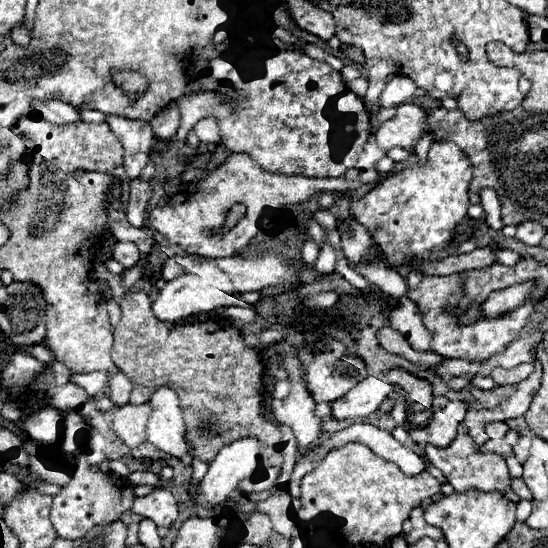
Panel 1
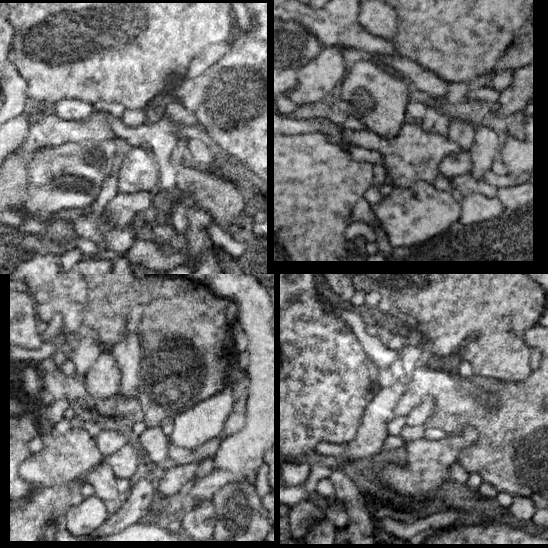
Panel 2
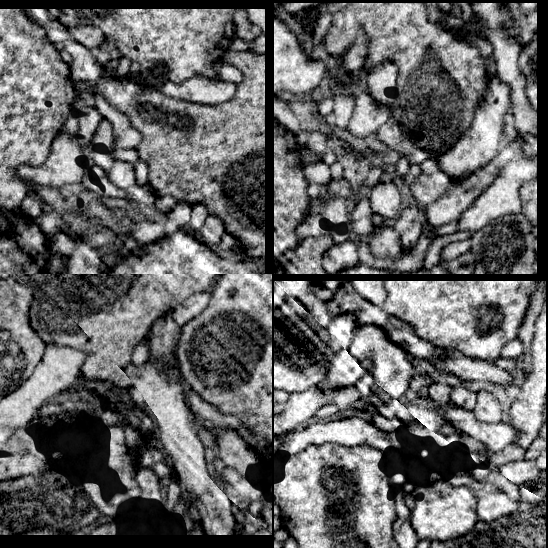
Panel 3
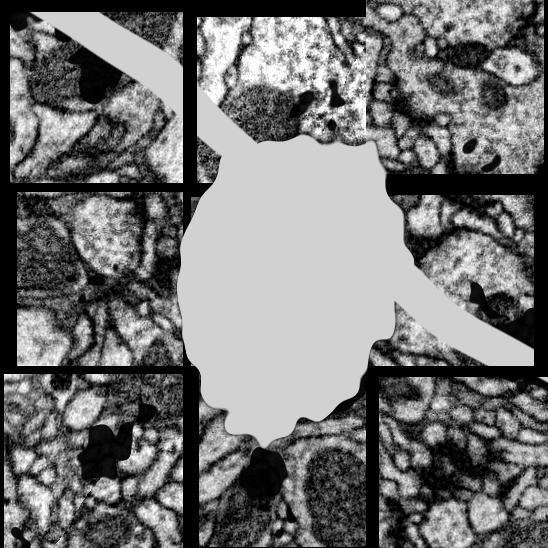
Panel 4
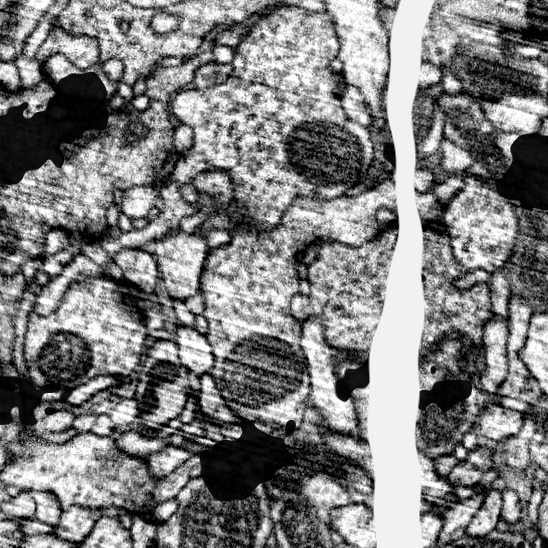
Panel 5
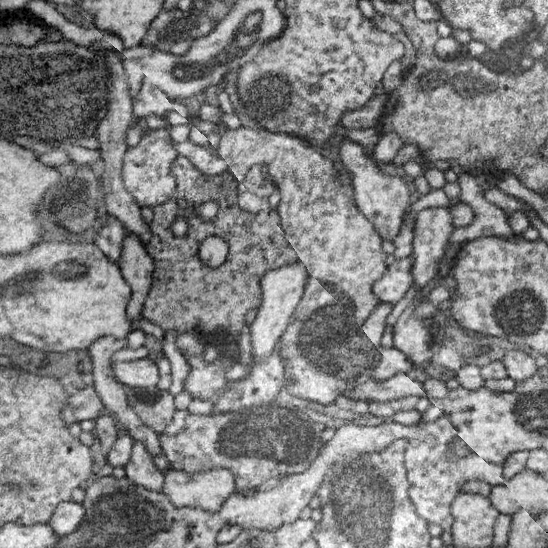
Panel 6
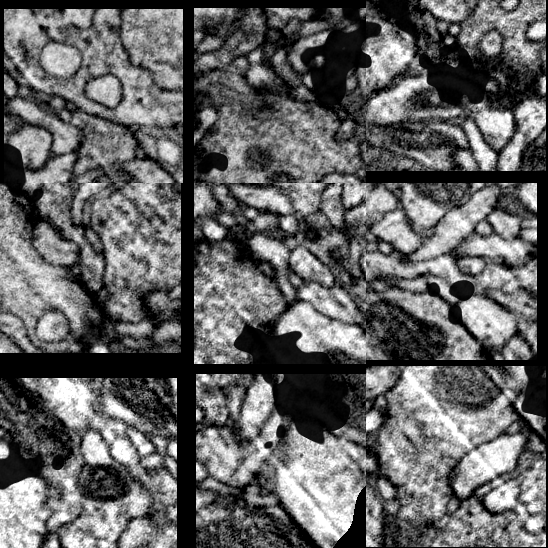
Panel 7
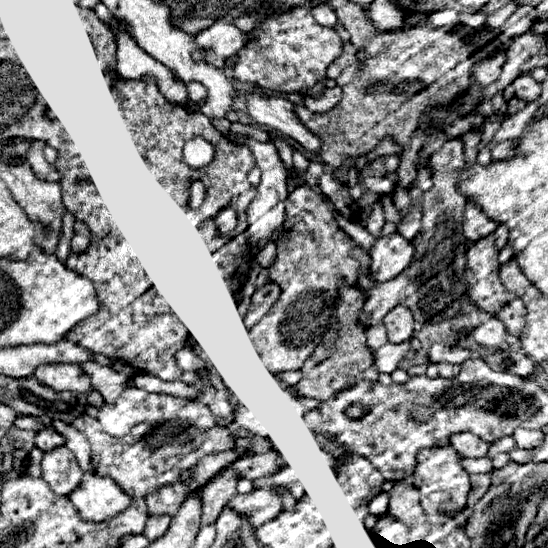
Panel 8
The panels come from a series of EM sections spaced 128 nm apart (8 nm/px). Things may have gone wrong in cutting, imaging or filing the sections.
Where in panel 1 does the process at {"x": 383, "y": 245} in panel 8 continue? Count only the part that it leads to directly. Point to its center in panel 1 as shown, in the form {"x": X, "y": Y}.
{"x": 363, "y": 401}

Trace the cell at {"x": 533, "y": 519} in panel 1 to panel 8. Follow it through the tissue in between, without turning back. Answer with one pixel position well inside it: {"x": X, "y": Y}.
{"x": 468, "y": 446}

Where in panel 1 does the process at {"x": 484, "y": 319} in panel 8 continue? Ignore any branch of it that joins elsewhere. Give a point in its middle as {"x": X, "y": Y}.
{"x": 535, "y": 475}

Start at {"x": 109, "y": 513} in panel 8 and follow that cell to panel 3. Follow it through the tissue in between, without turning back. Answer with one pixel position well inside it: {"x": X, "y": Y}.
{"x": 502, "y": 198}

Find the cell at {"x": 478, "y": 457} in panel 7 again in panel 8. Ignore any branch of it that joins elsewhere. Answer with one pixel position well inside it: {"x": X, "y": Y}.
{"x": 268, "y": 211}

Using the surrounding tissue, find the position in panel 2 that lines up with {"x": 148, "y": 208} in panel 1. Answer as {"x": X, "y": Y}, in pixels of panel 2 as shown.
{"x": 142, "y": 192}

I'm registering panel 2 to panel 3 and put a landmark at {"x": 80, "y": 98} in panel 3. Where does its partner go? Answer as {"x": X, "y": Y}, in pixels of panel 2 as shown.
{"x": 383, "y": 374}

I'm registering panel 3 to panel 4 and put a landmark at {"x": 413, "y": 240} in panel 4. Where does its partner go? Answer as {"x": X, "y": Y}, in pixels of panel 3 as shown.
{"x": 115, "y": 246}

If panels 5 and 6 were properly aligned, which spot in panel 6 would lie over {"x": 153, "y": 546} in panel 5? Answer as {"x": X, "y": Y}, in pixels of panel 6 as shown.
{"x": 428, "y": 517}

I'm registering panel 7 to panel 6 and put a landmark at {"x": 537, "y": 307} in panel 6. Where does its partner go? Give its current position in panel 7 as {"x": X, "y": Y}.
{"x": 87, "y": 482}

